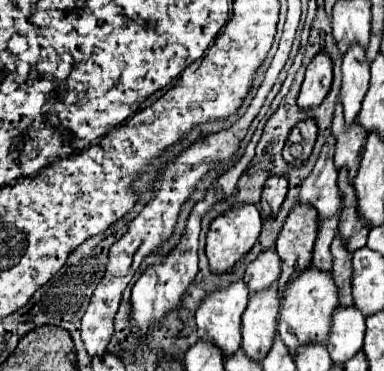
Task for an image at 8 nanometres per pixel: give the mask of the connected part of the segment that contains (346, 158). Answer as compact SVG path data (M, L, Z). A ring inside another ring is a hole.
M337 104L337 108L335 108L333 136L337 138L335 166L349 168L349 178L353 180L357 170L359 170L361 152L363 152L367 134L363 132L363 128L359 128L357 120L355 120L355 124L351 124L351 128L347 128L347 124L343 124L343 106L341 104Z

